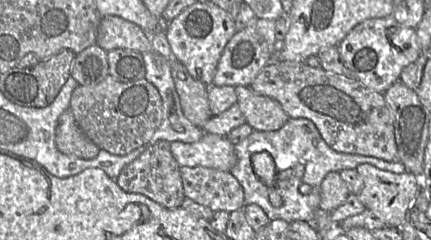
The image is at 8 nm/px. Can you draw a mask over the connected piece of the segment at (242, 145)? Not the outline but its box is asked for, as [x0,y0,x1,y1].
[231,118,405,223]

